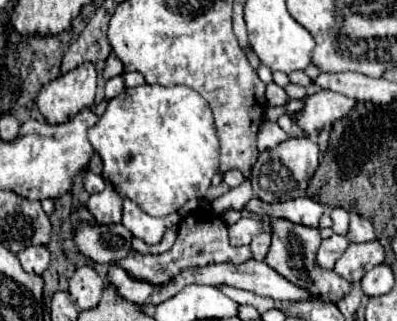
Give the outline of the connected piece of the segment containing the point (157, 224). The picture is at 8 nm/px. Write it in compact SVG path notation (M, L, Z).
M131 199L123 201L123 225L125 229L131 231L133 237L143 239L149 245L155 245L161 241L163 231L167 227L175 227L179 223L179 215L167 215L167 217L151 217L145 211L141 211L137 207L137 203L133 203Z

